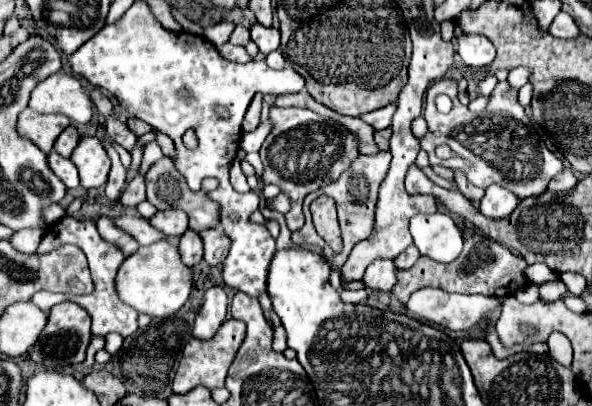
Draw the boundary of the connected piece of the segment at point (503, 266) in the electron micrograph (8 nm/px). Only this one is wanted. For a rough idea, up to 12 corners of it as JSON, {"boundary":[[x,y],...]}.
{"boundary":[[463,230],[451,264],[421,256],[399,270],[401,304],[421,288],[515,296],[527,262],[505,246]]}

